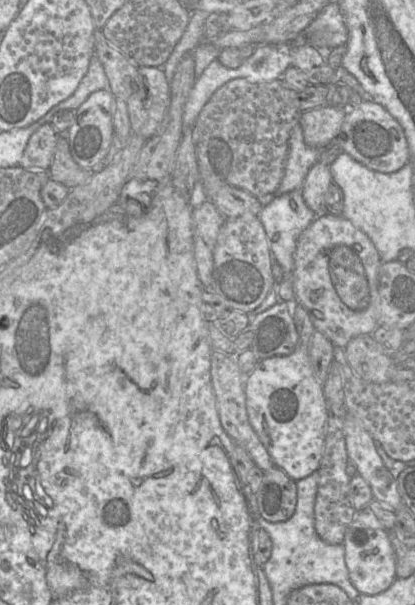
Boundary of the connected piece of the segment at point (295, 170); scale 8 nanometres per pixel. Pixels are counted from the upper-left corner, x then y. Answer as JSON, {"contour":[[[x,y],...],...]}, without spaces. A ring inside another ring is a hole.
{"contour":[[[300,124],[293,127],[288,145],[284,174],[278,188],[273,193],[257,197],[263,206],[287,192],[302,189],[303,181],[309,169],[318,162],[318,158],[326,149],[326,147],[312,148],[307,146]]]}

